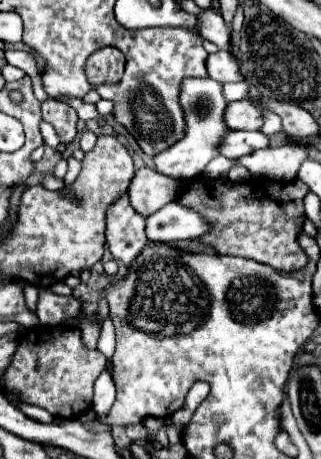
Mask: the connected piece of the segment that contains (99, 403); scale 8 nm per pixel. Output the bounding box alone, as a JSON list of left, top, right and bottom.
[92,371,116,415]

